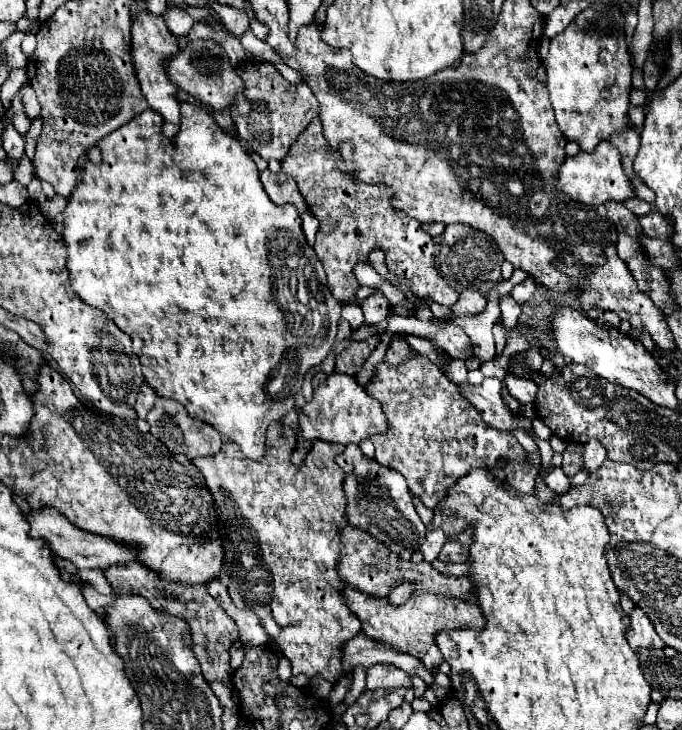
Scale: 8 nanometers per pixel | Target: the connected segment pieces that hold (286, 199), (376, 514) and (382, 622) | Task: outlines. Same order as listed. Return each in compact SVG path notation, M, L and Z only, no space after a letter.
M266 169L260 173L260 180L266 193L268 193L268 197L274 203L278 203L278 205L294 203L300 213L308 209L302 193L298 191L298 185L296 185L296 181L292 177L282 173L282 176L274 178L274 175L271 175L271 172Z
M348 445L344 453L338 455L336 463L344 471L344 495L346 495L346 519L350 525L376 535L392 551L400 553L402 549L416 551L426 537L426 525L418 517L410 491L402 475L390 467L380 467L376 459L362 455L358 445Z
M414 591L414 595L400 607L392 607L388 599L378 599L378 613L372 615L372 621L362 621L362 633L374 641L388 643L408 655L422 659L426 669L434 669L442 663L442 653L434 643L434 635L454 627L482 627L482 615L478 607L464 599L454 599L440 593L434 595L428 591Z

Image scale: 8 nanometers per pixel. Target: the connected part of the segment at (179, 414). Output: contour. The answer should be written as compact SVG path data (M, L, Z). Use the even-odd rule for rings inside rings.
M158 395L146 421L150 423L150 427L152 427L150 433L156 439L160 439L172 453L182 453L188 459L202 457L202 455L214 455L222 447L222 435L212 425L208 425L196 417L190 417L186 407L182 407L182 403L178 403L174 399L164 399Z

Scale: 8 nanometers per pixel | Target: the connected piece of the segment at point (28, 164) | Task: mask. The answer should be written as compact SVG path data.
M26 153L22 155L22 159L16 163L16 171L14 171L14 179L20 181L22 185L28 185L34 179L34 171L32 171L32 161L26 157Z

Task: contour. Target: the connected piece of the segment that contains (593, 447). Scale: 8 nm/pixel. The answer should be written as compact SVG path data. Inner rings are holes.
M590 439L586 445L584 445L584 469L586 471L596 471L606 459L606 449L600 441L596 439Z

